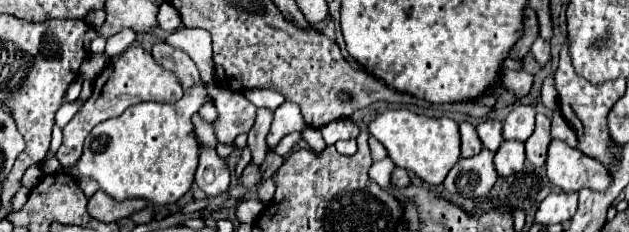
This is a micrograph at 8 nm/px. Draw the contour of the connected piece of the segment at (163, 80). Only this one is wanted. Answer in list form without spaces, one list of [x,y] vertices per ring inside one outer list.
[[[128,47],[118,59],[114,59],[114,63],[108,67],[110,73],[108,77],[98,79],[94,85],[94,91],[90,95],[90,99],[84,103],[82,111],[76,113],[72,117],[72,121],[64,127],[64,141],[60,145],[60,149],[56,151],[56,159],[60,161],[62,167],[74,167],[82,155],[82,145],[86,135],[102,121],[118,117],[124,109],[128,109],[130,105],[142,103],[142,101],[158,101],[158,103],[176,103],[184,91],[182,85],[178,83],[178,77],[164,69],[162,65],[158,65],[154,61],[154,57],[144,51],[142,47]]]

